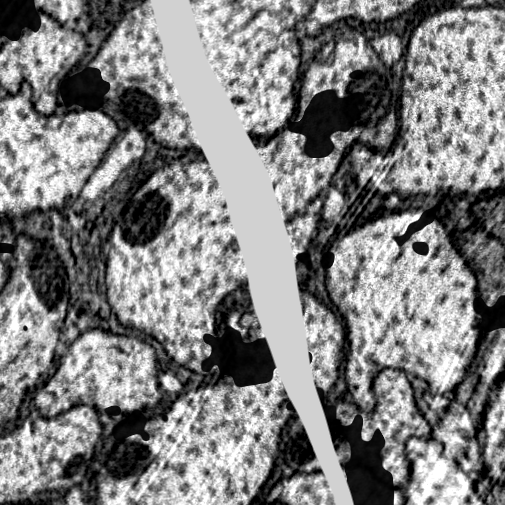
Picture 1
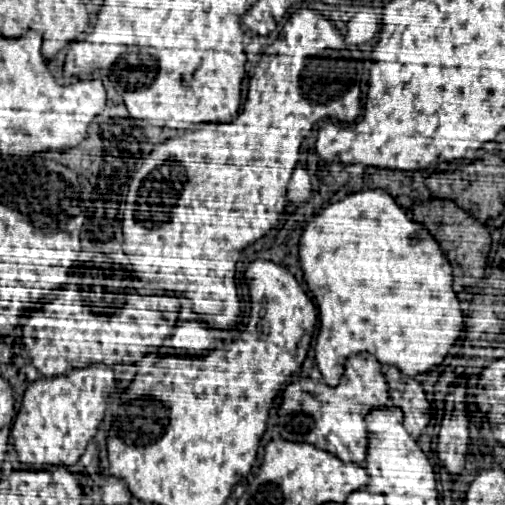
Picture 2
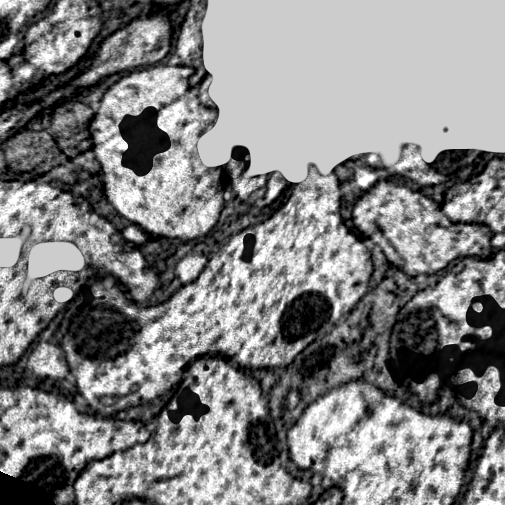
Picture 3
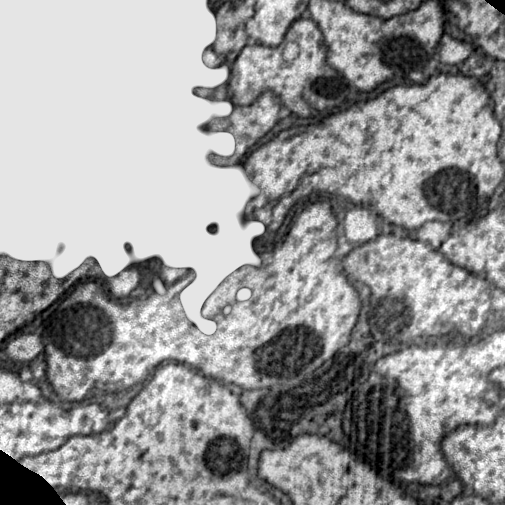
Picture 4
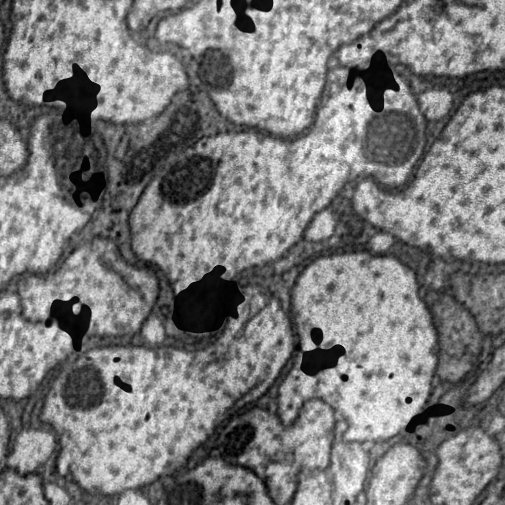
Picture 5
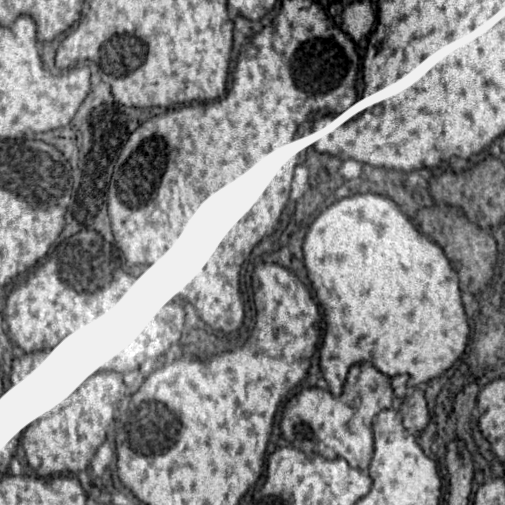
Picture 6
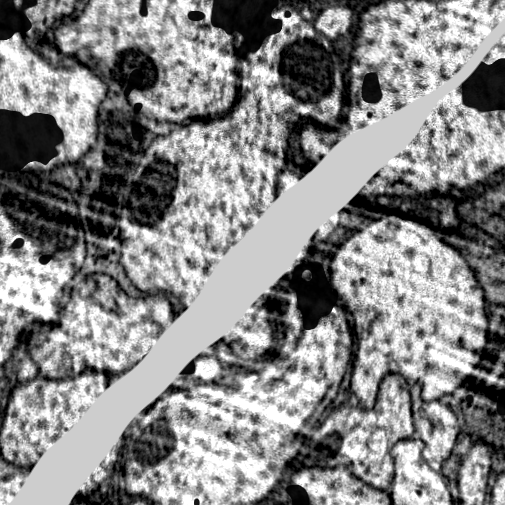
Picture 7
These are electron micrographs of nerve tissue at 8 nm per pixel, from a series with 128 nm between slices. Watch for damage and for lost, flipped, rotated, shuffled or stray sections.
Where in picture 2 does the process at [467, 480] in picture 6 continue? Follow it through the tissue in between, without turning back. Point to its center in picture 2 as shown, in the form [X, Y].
[453, 435]

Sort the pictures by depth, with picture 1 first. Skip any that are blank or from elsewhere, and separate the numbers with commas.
1, 3, 5, 7, 4, 2, 6

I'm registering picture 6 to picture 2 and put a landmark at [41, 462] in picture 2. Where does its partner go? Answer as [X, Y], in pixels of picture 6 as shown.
[50, 474]

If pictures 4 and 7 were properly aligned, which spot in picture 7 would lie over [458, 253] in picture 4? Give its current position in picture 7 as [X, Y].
[84, 373]

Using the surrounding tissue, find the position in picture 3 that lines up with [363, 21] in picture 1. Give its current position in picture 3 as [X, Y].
[73, 397]

